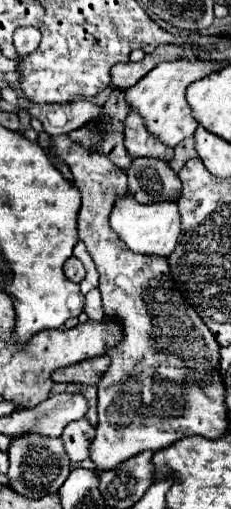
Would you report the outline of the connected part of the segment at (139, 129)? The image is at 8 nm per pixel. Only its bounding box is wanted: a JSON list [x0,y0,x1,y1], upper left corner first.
[124,111,174,161]

